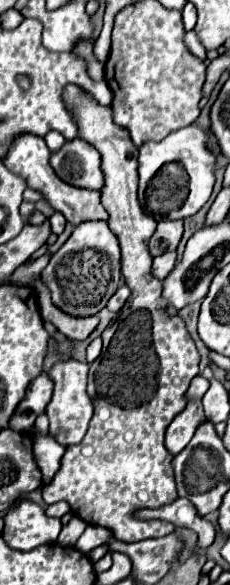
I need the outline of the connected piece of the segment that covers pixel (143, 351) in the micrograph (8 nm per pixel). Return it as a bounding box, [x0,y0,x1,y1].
[42,84,200,542]

